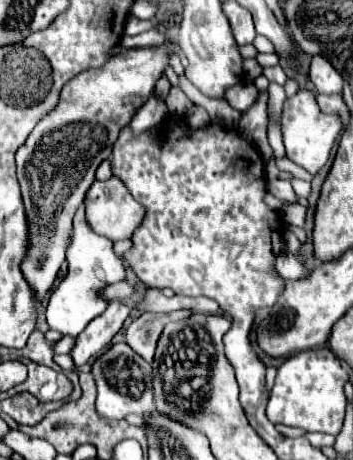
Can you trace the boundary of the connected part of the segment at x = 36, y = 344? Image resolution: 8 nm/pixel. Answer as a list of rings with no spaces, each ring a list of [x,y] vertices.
[[[35,330],[35,332],[31,334],[27,346],[25,346],[25,358],[31,358],[31,360],[37,362],[37,364],[45,364],[45,366],[49,366],[49,368],[61,372],[61,368],[55,364],[53,356],[55,356],[55,352],[53,352],[53,342],[49,342],[43,332]]]

